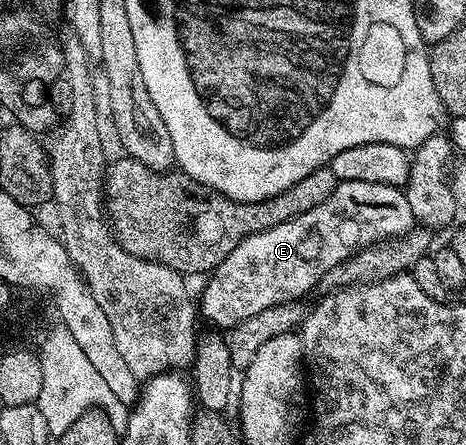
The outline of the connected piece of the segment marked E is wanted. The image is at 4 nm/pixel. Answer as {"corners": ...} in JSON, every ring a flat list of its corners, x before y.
{"corners":[[371,181,338,182,337,188,331,193,331,197,327,197,327,201,323,201,323,205,315,205,315,209,307,209,307,213,283,225,275,225,275,229,255,233,235,245,229,256,214,267,208,276,209,284,206,285,201,299,199,295,200,318,217,327,230,329,263,309,301,301,313,286,316,288,320,284,325,273,351,259,359,248,372,247,390,237,405,237,414,227,411,205,407,205,407,197,402,188]]}

